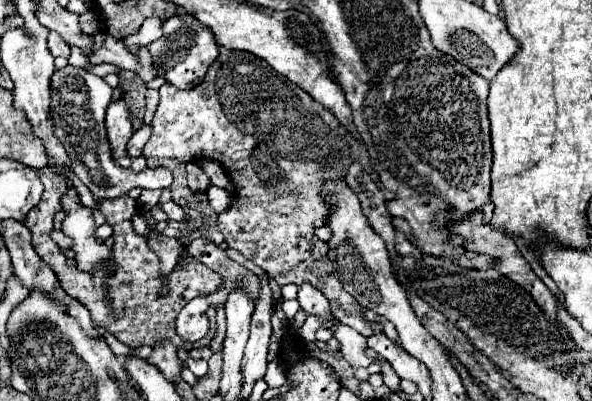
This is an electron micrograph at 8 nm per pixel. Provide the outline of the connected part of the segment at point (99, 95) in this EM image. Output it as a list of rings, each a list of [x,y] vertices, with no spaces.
[[[67,65],[51,77],[51,109],[55,121],[55,135],[63,141],[67,153],[71,153],[75,175],[89,187],[95,199],[115,199],[127,195],[131,189],[165,189],[171,185],[171,173],[163,167],[145,169],[143,173],[133,173],[133,169],[123,169],[115,165],[111,157],[111,147],[107,145],[105,133],[105,111],[111,103],[111,87],[89,73],[87,69],[75,69]]]

